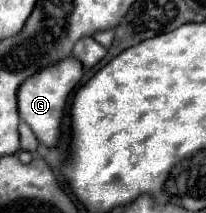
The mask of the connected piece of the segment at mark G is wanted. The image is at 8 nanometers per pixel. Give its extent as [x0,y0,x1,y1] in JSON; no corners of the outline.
[17,56,83,146]

